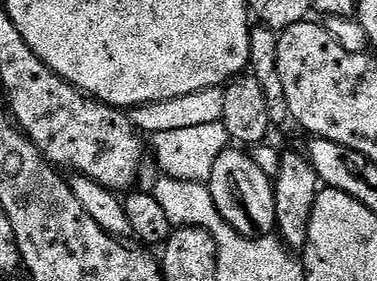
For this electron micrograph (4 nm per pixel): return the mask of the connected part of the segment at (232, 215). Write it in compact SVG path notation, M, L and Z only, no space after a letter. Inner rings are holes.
M229 147L222 151L206 184L214 195L214 203L218 211L226 219L226 223L234 227L234 231L238 231L243 237L258 238L269 236L275 230L276 190L273 178L267 177L243 148Z

